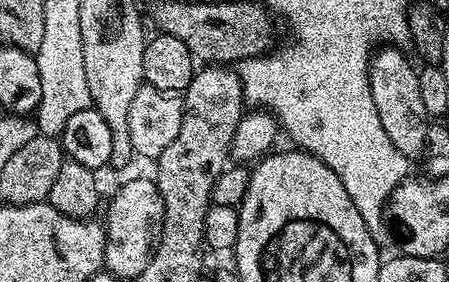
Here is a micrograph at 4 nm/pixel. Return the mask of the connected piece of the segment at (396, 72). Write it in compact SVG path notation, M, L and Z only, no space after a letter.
M396 44L381 45L371 55L368 79L374 108L378 108L378 120L382 120L382 128L386 131L386 136L390 136L390 144L394 144L394 148L398 148L402 156L416 160L424 153L426 111L422 104L422 88L417 67L412 67L413 59L411 57L408 59L400 50L403 49Z

